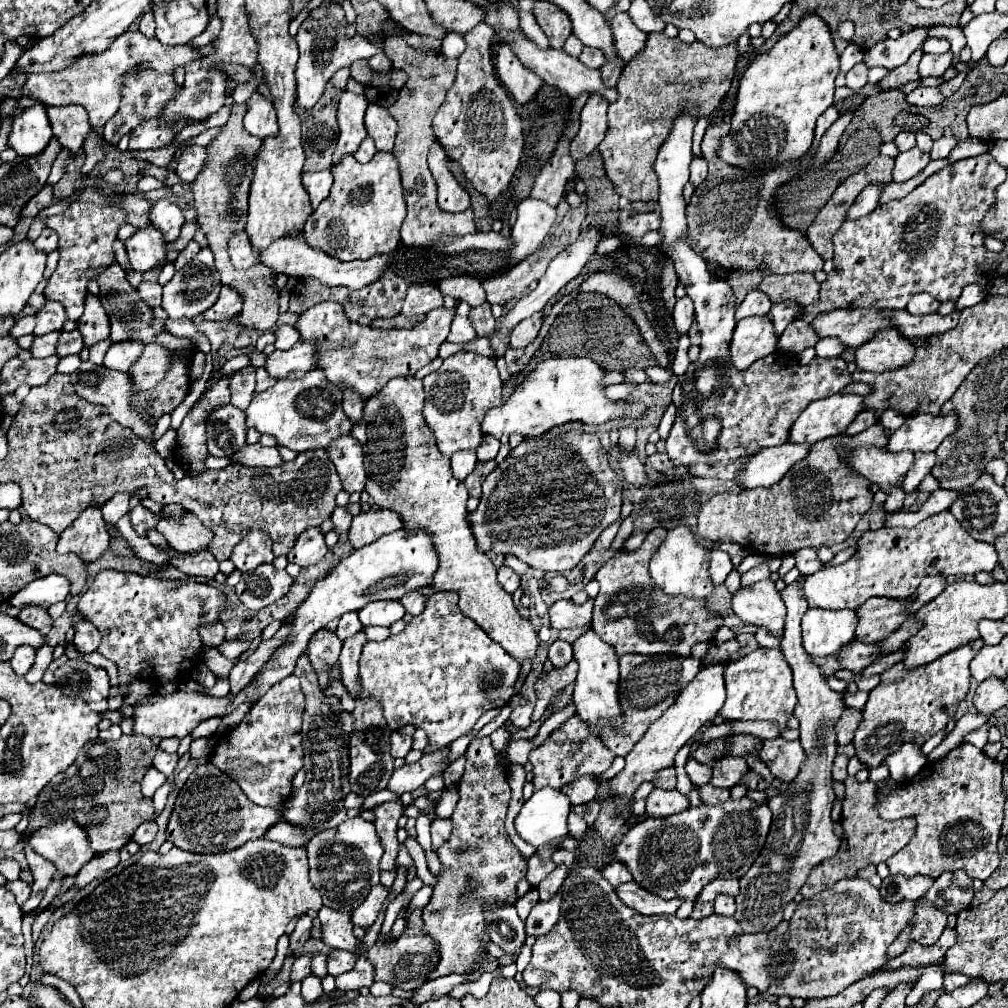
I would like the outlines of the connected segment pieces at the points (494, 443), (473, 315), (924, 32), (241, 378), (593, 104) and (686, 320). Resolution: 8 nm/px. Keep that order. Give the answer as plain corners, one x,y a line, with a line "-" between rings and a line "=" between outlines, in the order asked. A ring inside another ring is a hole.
484,436
482,444
480,444
478,450
476,450
478,460
480,460
480,462
494,460
496,454
498,454
498,448
500,448
500,440
498,440
498,438
494,438
494,436
=
488,302
482,304
482,306
472,308
470,314
468,314
468,318
470,318
470,322
472,322
472,326
474,326
474,330
476,330
478,336
488,336
492,332
494,324
496,324
494,316
490,314
490,304
=
930,26
912,28
908,34
902,34
898,40
884,40
878,42
874,48
864,52
864,62
868,66
884,66
888,70
902,66
910,54
924,44
928,38
=
246,366
238,372
232,374
232,382
230,382
230,392
232,392
232,404
240,410
246,410
248,404
252,402
254,396
254,386
256,386
256,376
254,376
254,368
=
600,94
588,98
586,106
580,112
580,132
576,140
572,140
570,144
570,154
574,156
574,160
580,160
586,154
590,154
604,140
608,130
606,110
608,110
606,98
602,98
=
688,296
678,298
672,318
674,318
674,326
676,326
678,334
688,334
692,322
694,322
694,308
692,308
692,300

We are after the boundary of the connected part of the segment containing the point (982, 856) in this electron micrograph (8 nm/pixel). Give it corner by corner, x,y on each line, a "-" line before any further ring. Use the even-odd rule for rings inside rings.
964,742
948,752
946,758
928,764
916,778
904,782
894,794
878,794
878,814
882,820
898,820
898,818
914,818
916,832
912,840
898,850
886,864
890,874
906,874
906,876
932,876
938,878
942,872
964,870
970,878
986,880
1000,864
998,854
998,838
1000,826
1004,820
1004,802
1006,796
1002,792
1002,764
988,758
976,746

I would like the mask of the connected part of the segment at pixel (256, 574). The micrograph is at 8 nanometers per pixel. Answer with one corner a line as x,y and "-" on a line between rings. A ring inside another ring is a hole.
262,564
254,572
244,572
236,594
240,602
250,610
262,610
264,606
280,600
292,586
294,578
286,570
278,572
272,564

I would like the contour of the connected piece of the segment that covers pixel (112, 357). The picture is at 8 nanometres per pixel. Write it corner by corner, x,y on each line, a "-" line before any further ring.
124,342
124,344
112,344
110,350
104,356
102,366
118,372
128,372
128,368
134,364
134,360
140,356
144,344
134,344
134,342

